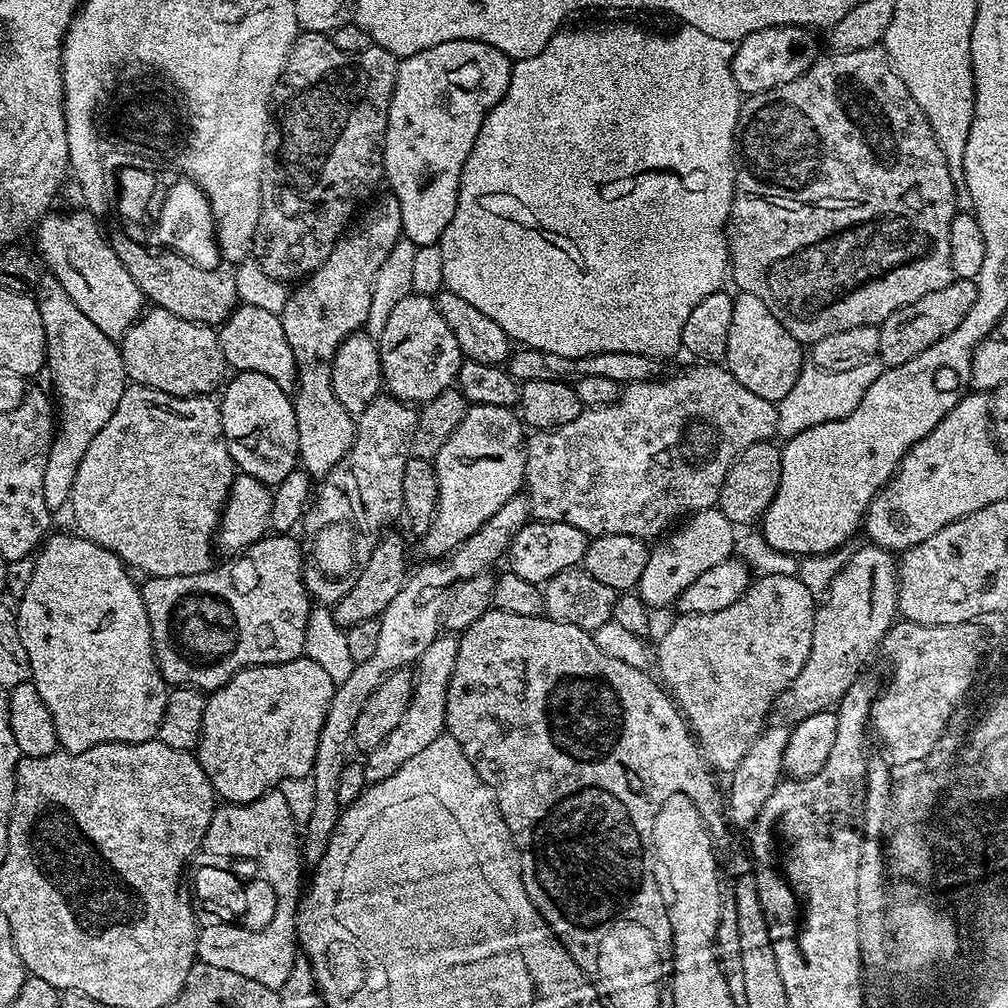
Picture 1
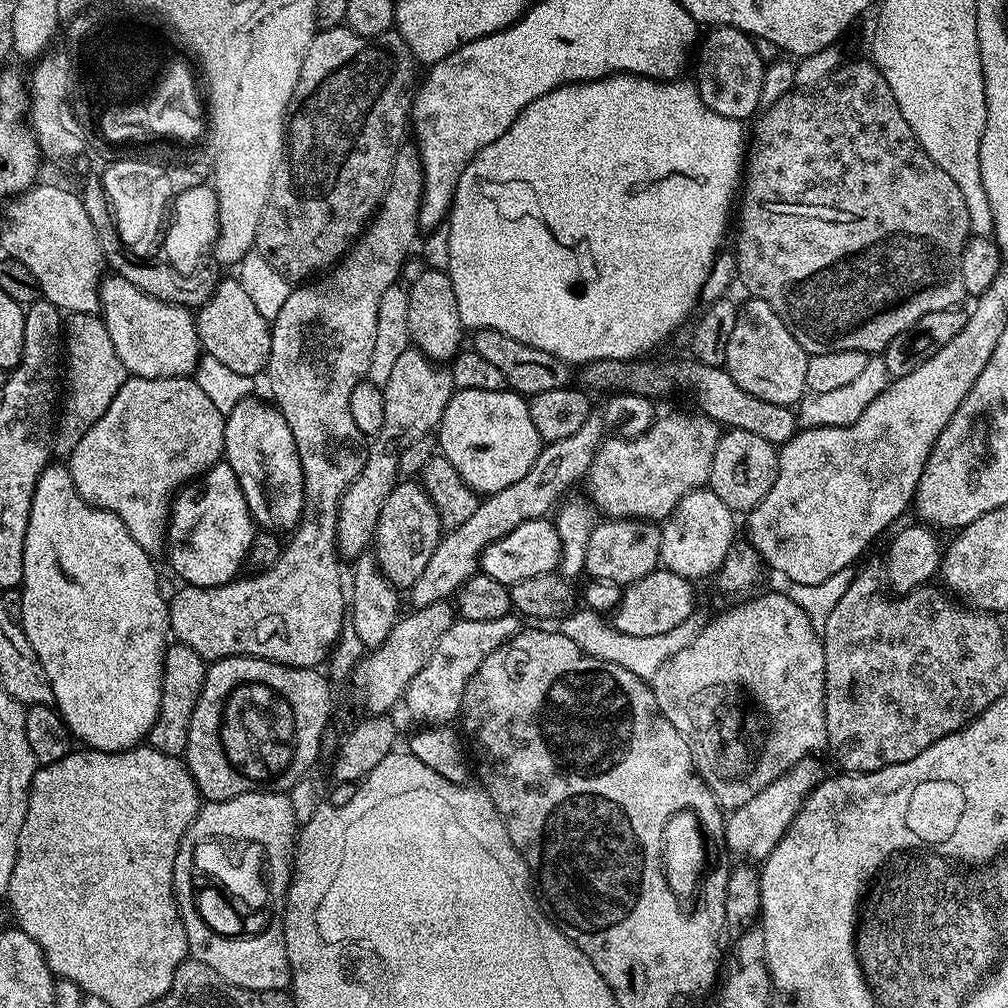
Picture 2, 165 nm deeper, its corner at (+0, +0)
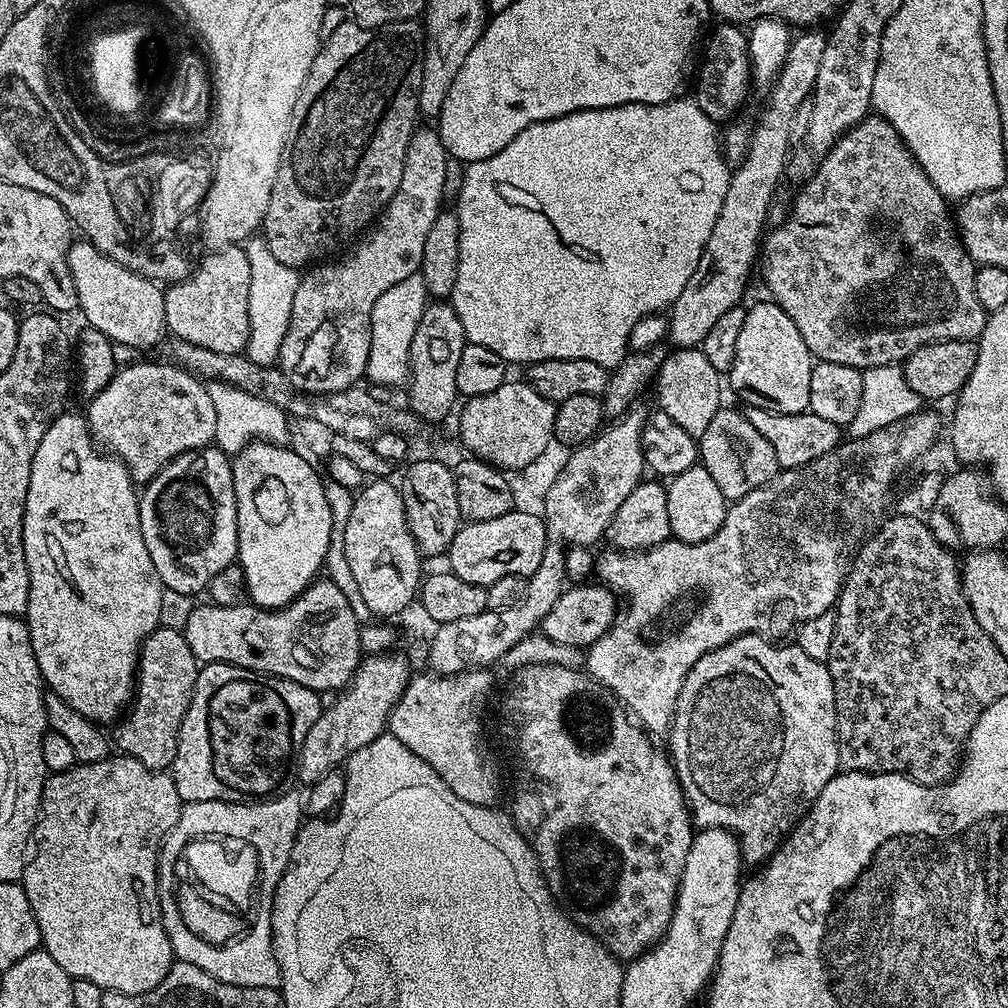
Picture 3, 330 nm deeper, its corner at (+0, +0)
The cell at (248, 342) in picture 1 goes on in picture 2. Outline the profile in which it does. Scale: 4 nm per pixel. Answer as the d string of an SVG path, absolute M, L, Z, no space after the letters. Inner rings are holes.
M221 279L212 297L198 309L195 317L200 346L205 353L218 358L237 374L256 378L259 372L261 375L267 369L272 341L270 322L258 314L246 290L242 290L239 279Z

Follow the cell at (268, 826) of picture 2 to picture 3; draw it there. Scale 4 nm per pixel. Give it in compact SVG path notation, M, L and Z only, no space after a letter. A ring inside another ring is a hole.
M293 790L273 800L258 800L242 804L227 804L221 800L211 800L193 804L185 803L181 807L178 822L168 833L161 847L158 865L160 909L164 919L164 929L170 938L172 955L177 961L190 962L206 970L206 974L234 986L275 989L281 987L280 967L272 949L272 908L264 908L260 913L260 921L256 924L256 931L252 932L252 936L243 943L225 948L224 952L209 948L196 939L196 936L192 936L181 923L180 916L177 916L176 906L172 901L172 868L177 852L180 852L181 845L184 845L189 837L197 836L199 833L229 833L231 836L243 837L245 841L251 840L252 844L259 849L259 855L263 856L264 866L263 893L270 897L275 896L278 882L288 865L294 838L306 816L306 800L301 793L299 796L298 792Z

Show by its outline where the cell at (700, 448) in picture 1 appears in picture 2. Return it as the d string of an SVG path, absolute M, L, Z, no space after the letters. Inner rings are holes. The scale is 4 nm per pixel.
M660 414L636 440L605 439L586 475L590 500L597 513L608 518L660 522L671 515L687 492L705 487L722 428L703 414L695 415Z

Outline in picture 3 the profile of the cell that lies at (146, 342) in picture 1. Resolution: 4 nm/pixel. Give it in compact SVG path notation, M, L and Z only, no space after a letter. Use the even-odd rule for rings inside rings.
M77 239L68 251L68 265L70 266L70 278L74 278L74 290L78 290L79 311L84 312L87 327L97 328L106 338L110 338L113 344L128 348L155 349L161 340L165 339L168 327L166 326L166 306L164 305L165 289L155 280L142 278L142 274L134 274L134 270L126 270L126 266L118 266L114 258L106 258L102 250L95 248L86 239Z

